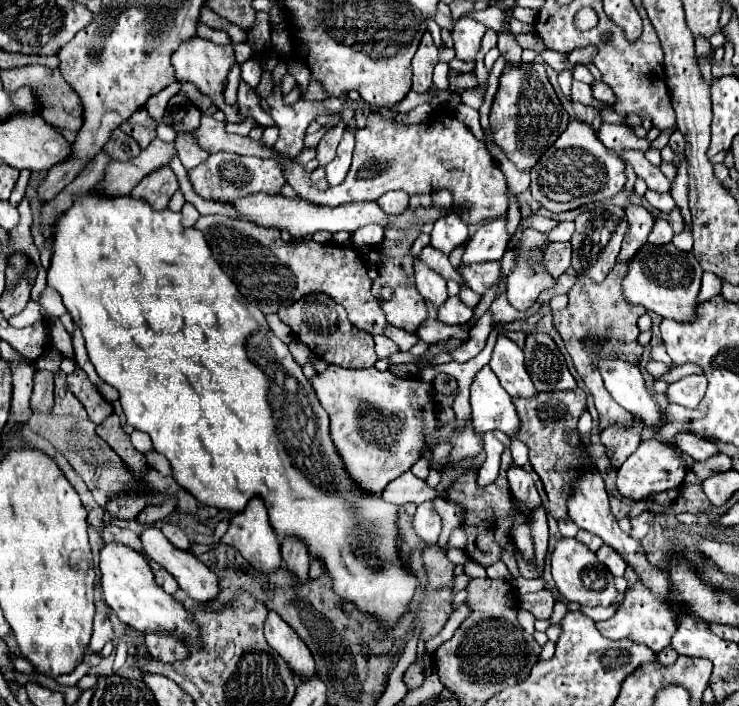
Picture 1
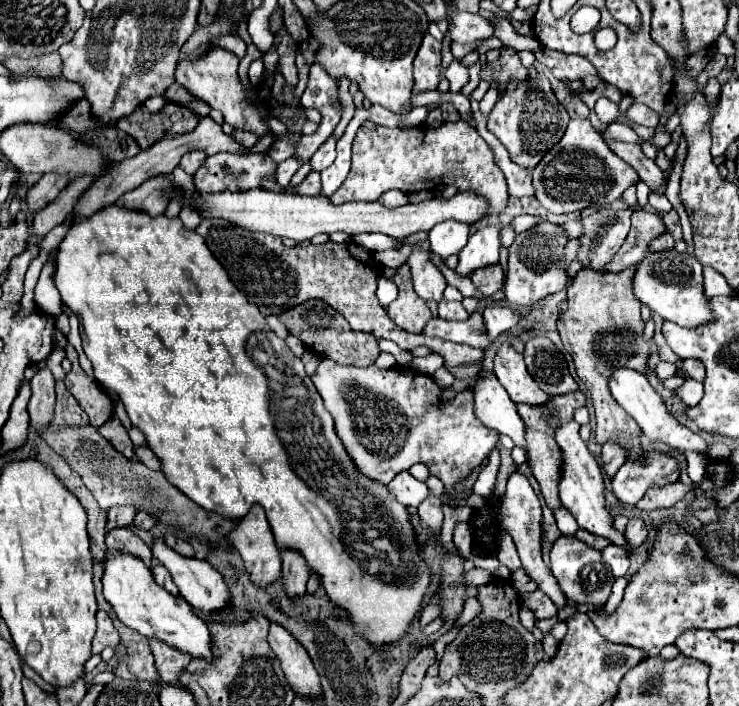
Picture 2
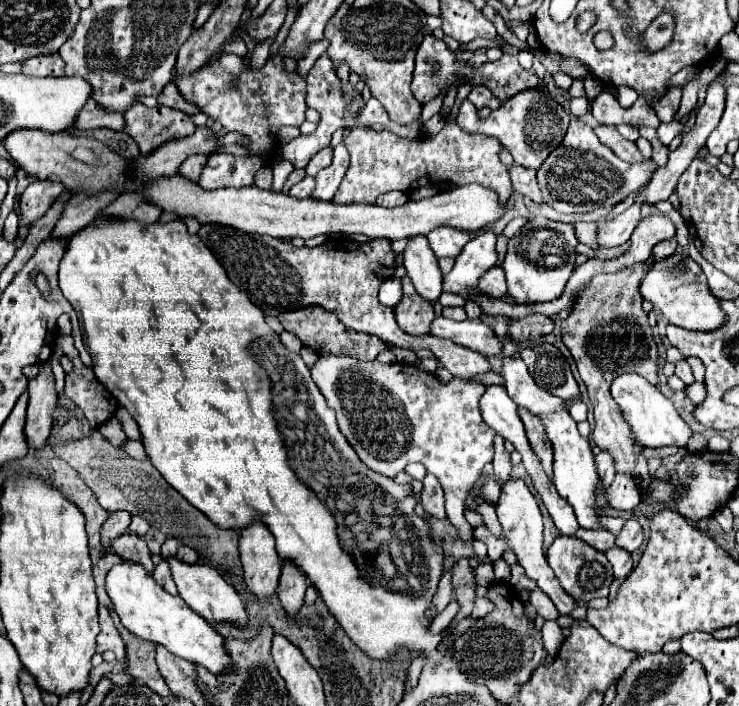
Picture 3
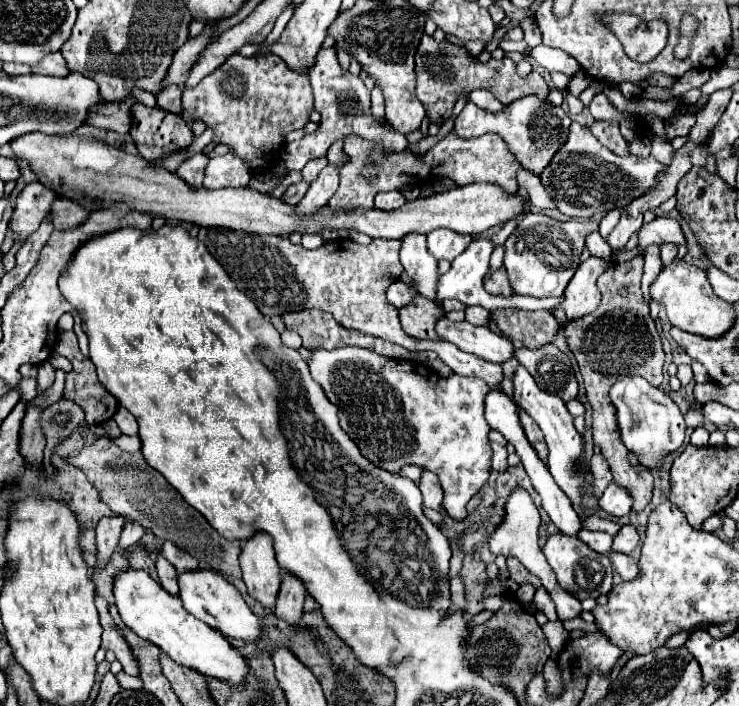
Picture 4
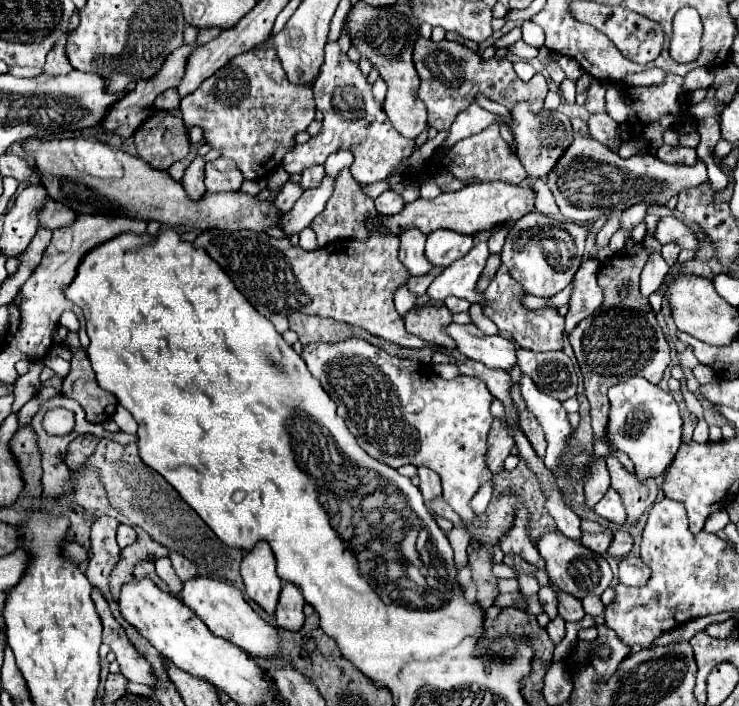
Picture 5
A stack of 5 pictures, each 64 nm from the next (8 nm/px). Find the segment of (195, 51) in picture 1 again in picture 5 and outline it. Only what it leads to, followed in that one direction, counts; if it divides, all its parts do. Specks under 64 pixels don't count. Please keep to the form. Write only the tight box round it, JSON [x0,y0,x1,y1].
[182,48,314,180]

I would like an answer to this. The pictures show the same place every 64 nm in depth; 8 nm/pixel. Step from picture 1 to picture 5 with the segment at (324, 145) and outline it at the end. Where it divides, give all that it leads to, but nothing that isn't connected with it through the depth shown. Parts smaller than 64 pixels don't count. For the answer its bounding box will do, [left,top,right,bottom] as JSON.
[300,166,324,190]

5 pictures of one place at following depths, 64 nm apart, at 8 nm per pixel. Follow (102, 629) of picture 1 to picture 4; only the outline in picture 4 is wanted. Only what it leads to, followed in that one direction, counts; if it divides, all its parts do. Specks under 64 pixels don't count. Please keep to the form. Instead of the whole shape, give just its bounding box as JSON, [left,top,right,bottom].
[96,596,140,676]

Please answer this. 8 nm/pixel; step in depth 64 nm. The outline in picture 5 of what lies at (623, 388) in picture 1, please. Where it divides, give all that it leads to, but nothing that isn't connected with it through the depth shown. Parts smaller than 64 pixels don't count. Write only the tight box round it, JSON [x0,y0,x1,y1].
[606,378,682,484]

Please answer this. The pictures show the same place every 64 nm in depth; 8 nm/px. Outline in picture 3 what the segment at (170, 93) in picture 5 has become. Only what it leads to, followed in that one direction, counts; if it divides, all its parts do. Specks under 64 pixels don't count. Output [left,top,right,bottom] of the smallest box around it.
[158,82,198,116]

